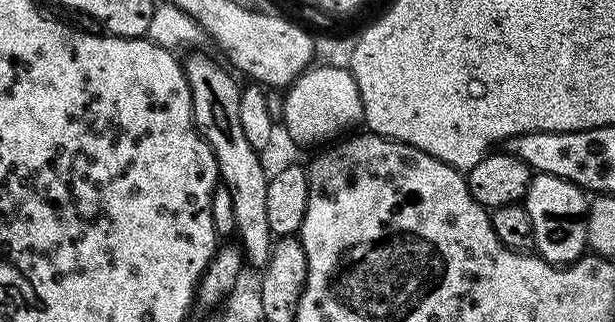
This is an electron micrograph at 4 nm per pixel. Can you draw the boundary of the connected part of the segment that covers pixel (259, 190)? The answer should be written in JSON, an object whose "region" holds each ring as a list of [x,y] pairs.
{"region":[[[199,52],[188,53],[191,55],[188,56],[187,62],[185,58],[182,63],[183,74],[187,78],[191,93],[195,129],[209,144],[217,160],[219,182],[229,188],[229,196],[233,196],[235,234],[246,265],[251,268],[263,268],[271,259],[273,245],[265,200],[269,193],[269,170],[263,167],[263,162],[259,159],[262,158],[260,151],[255,150],[249,140],[245,140],[245,131],[241,129],[241,86],[240,83],[235,83],[236,75],[226,65],[223,67],[213,59],[195,53]]]}

